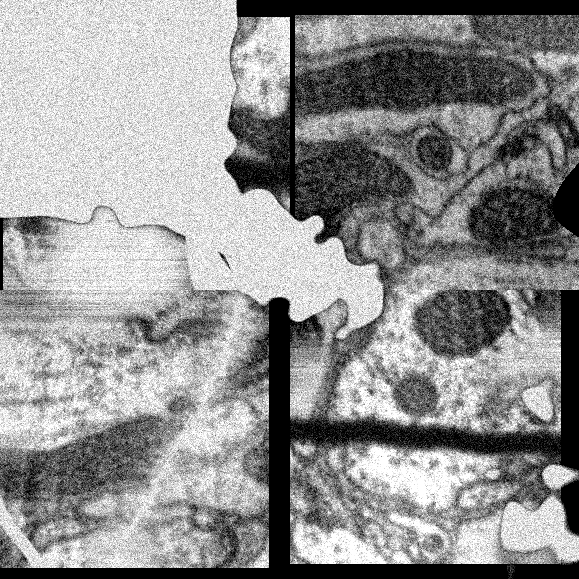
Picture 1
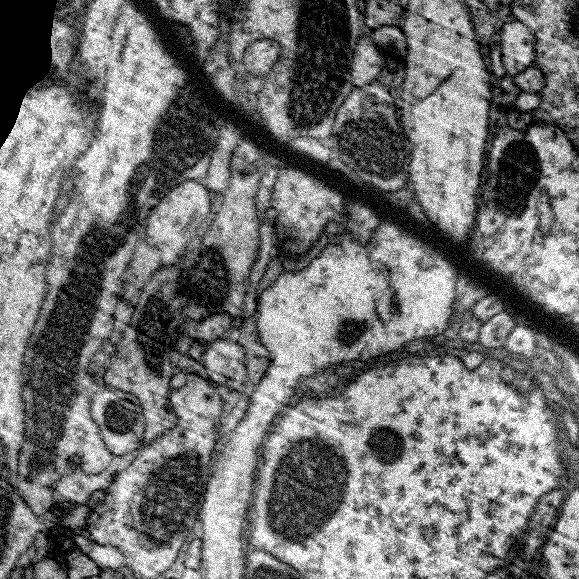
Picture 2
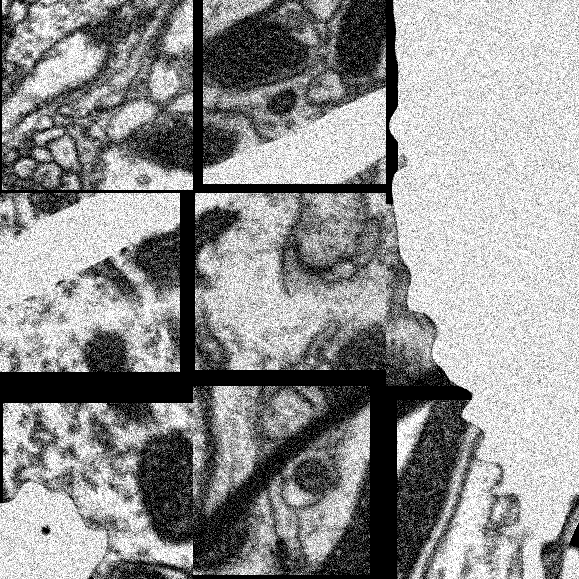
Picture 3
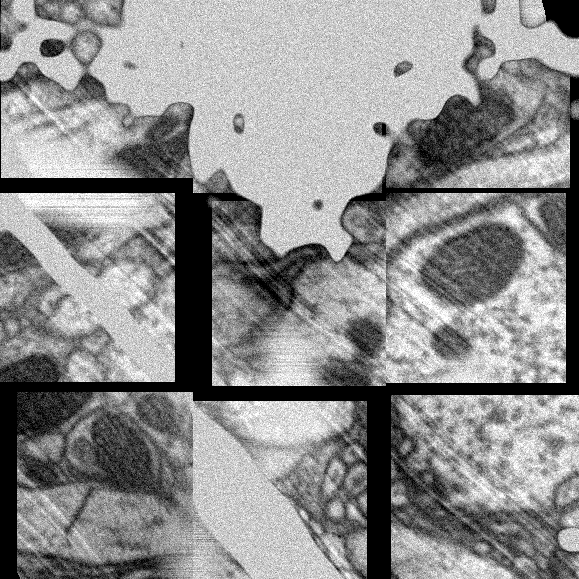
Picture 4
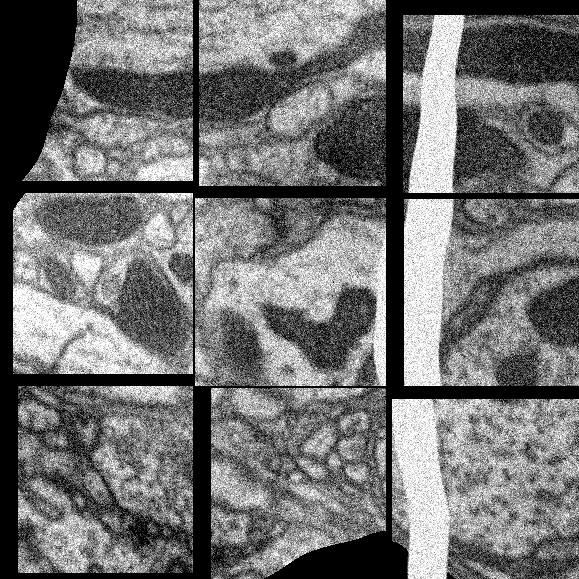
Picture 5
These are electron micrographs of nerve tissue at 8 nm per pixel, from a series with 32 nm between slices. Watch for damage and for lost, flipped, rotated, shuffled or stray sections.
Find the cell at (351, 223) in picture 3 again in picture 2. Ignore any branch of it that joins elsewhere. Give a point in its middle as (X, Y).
(307, 198)

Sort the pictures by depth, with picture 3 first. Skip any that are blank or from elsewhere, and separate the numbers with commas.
3, 5, 1, 4, 2

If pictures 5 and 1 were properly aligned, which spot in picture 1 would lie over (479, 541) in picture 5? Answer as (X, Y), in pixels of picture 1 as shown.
(403, 493)

